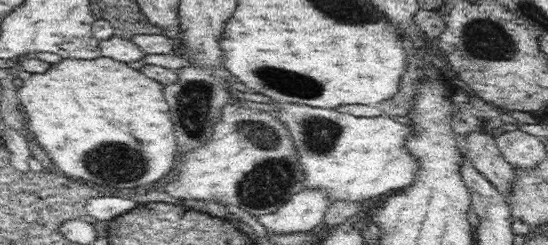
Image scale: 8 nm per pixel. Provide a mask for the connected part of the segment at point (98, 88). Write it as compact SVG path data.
M99 54L97 58L62 58L60 62L50 64L44 73L30 74L24 80L24 85L20 88L20 97L26 110L28 126L32 130L35 140L39 141L44 152L48 154L54 167L71 178L82 178L89 183L98 185L101 188L113 186L113 188L137 188L161 180L163 176L169 174L169 170L178 163L177 138L171 122L171 110L169 104L163 96L163 86L158 80L153 80L145 76L143 72L131 68L127 62L115 60Z

